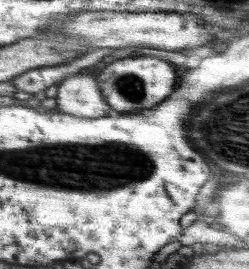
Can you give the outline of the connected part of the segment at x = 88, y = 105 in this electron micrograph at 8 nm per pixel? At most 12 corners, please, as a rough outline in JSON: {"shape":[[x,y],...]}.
{"shape":[[96,73],[58,83],[58,109],[76,117],[110,111]]}

